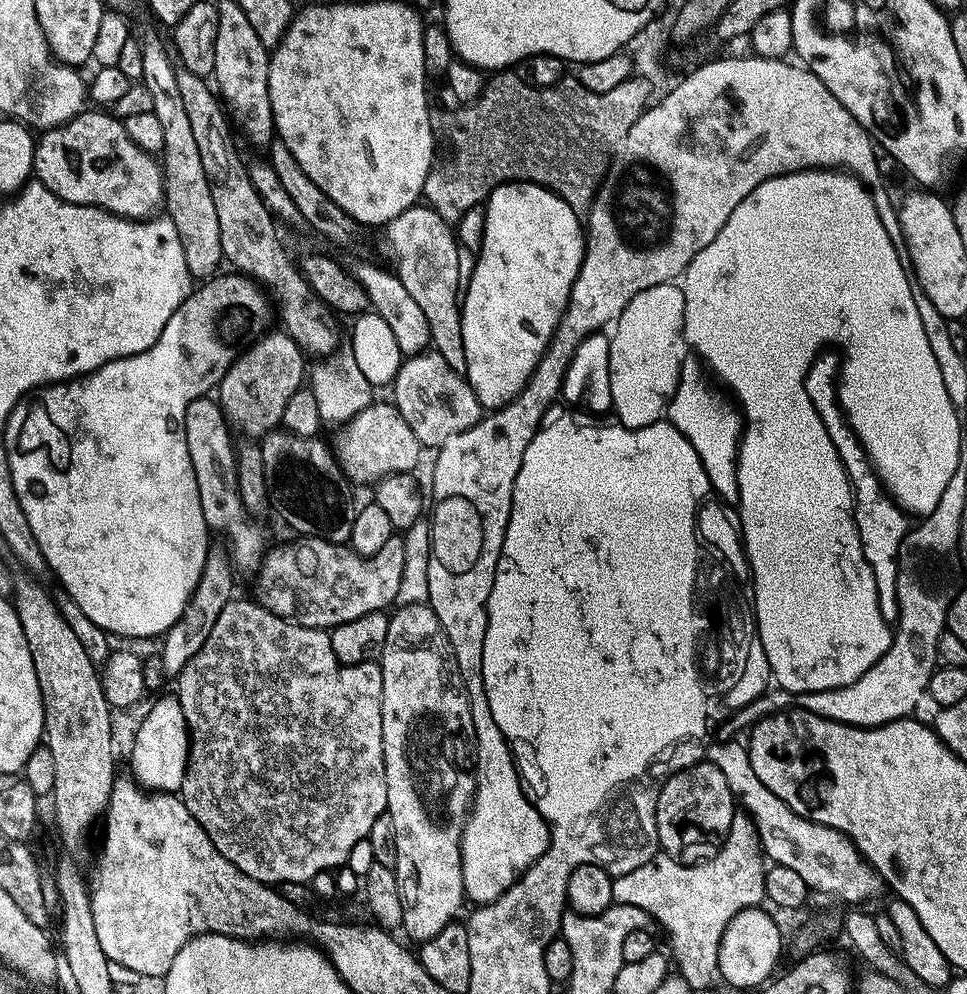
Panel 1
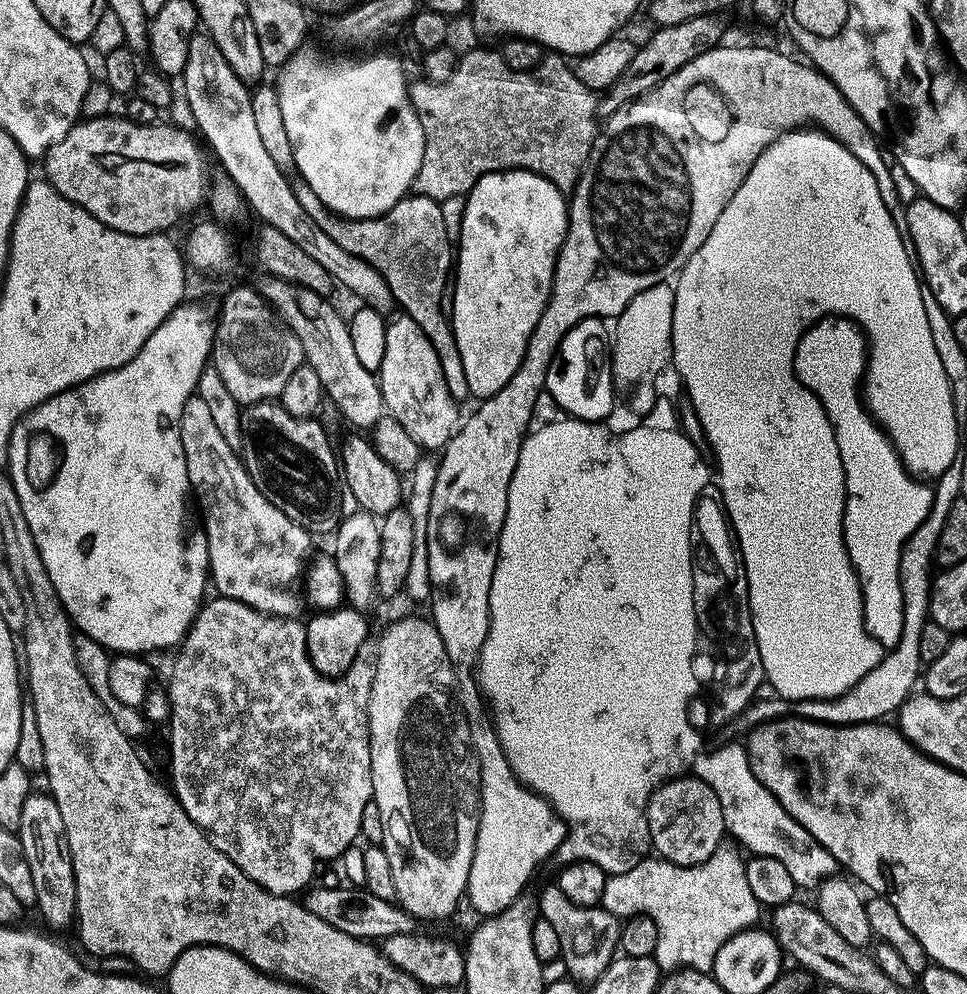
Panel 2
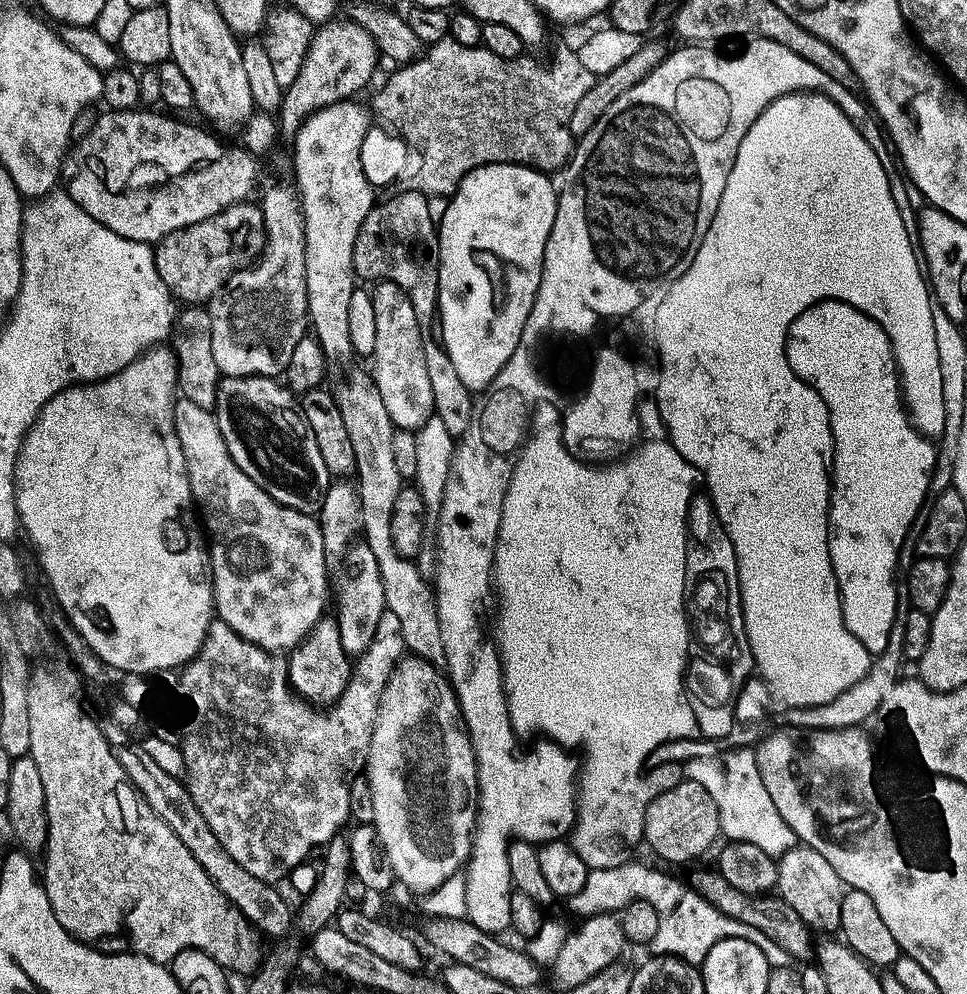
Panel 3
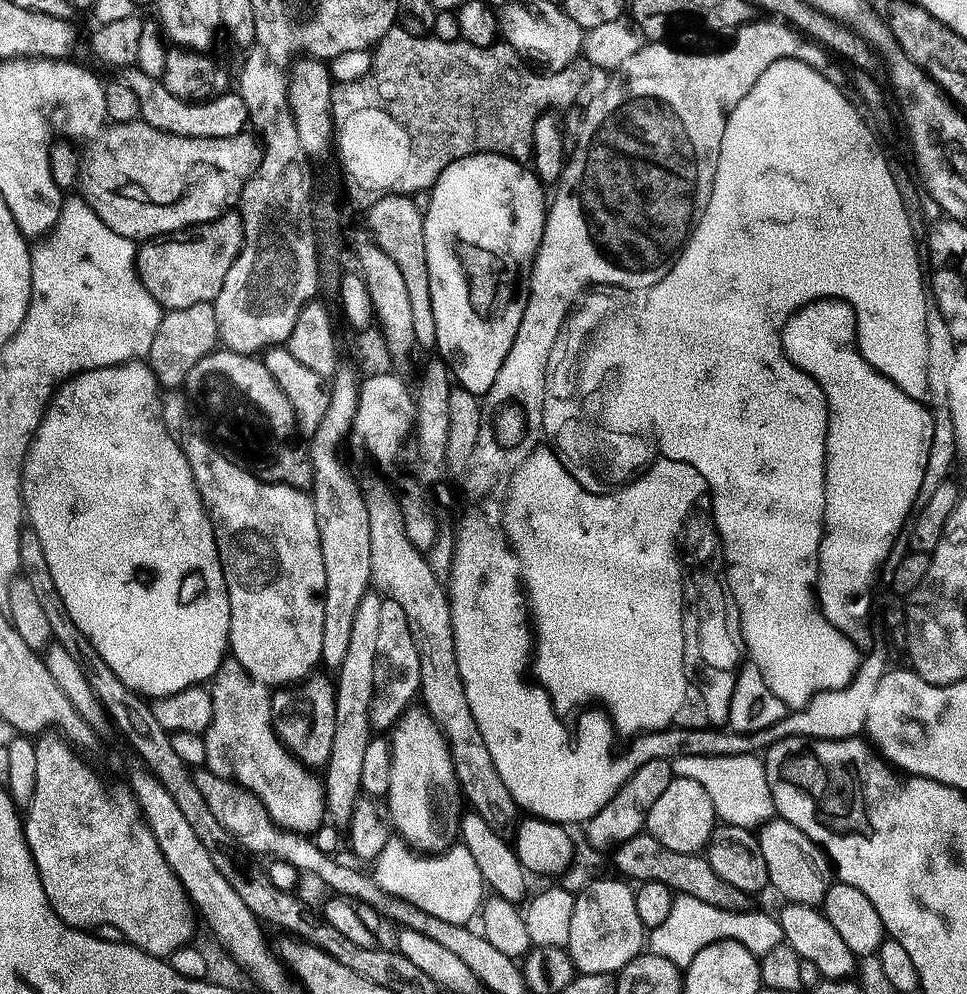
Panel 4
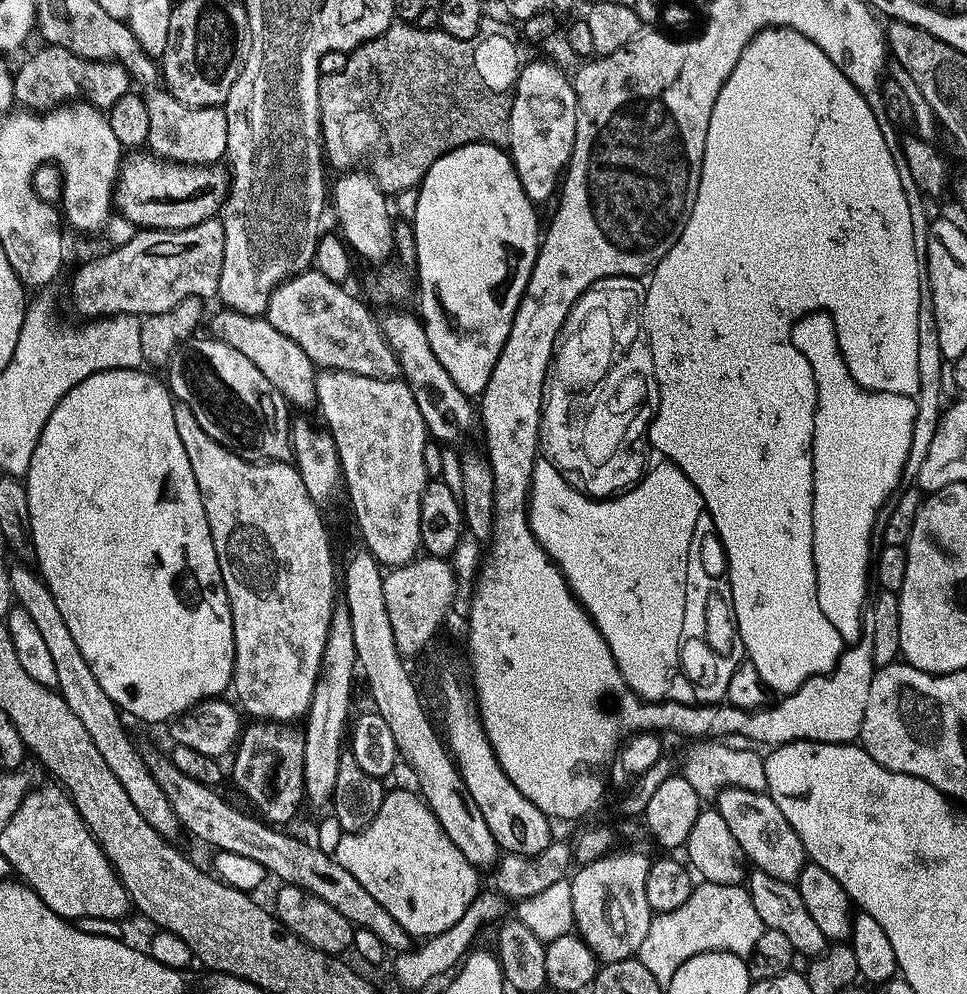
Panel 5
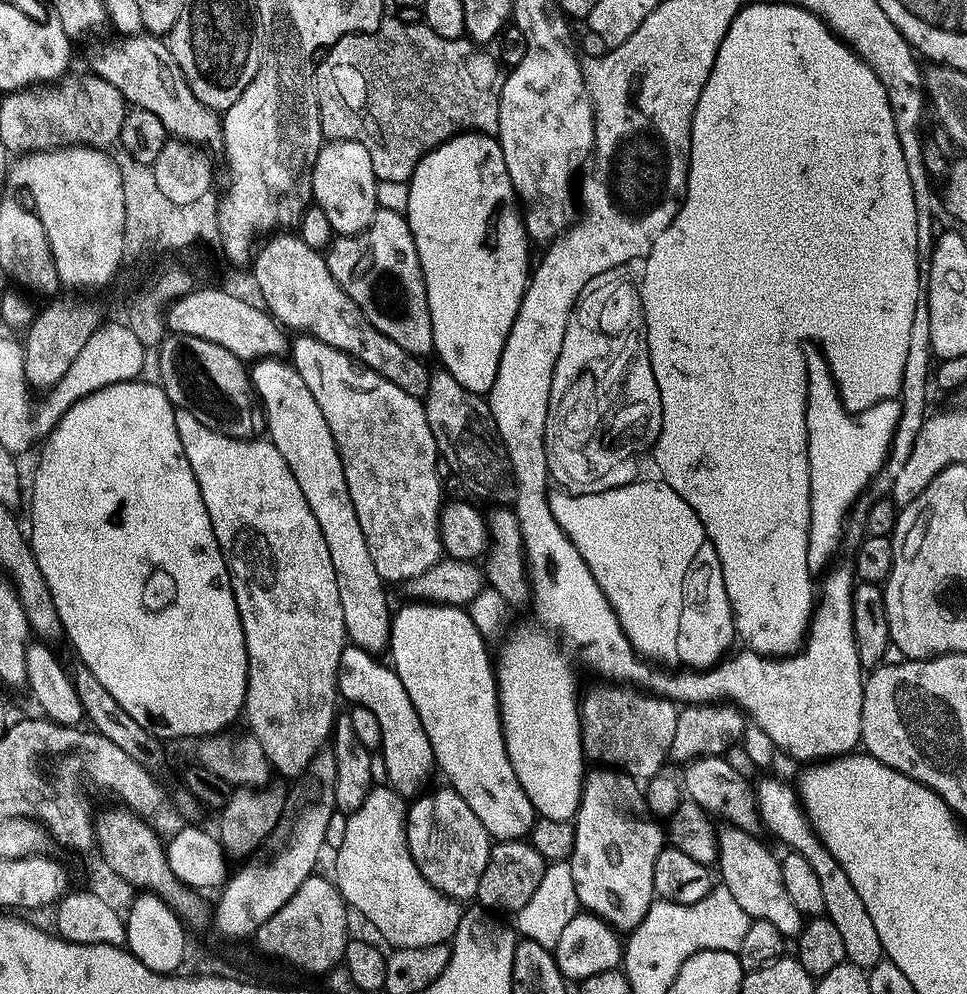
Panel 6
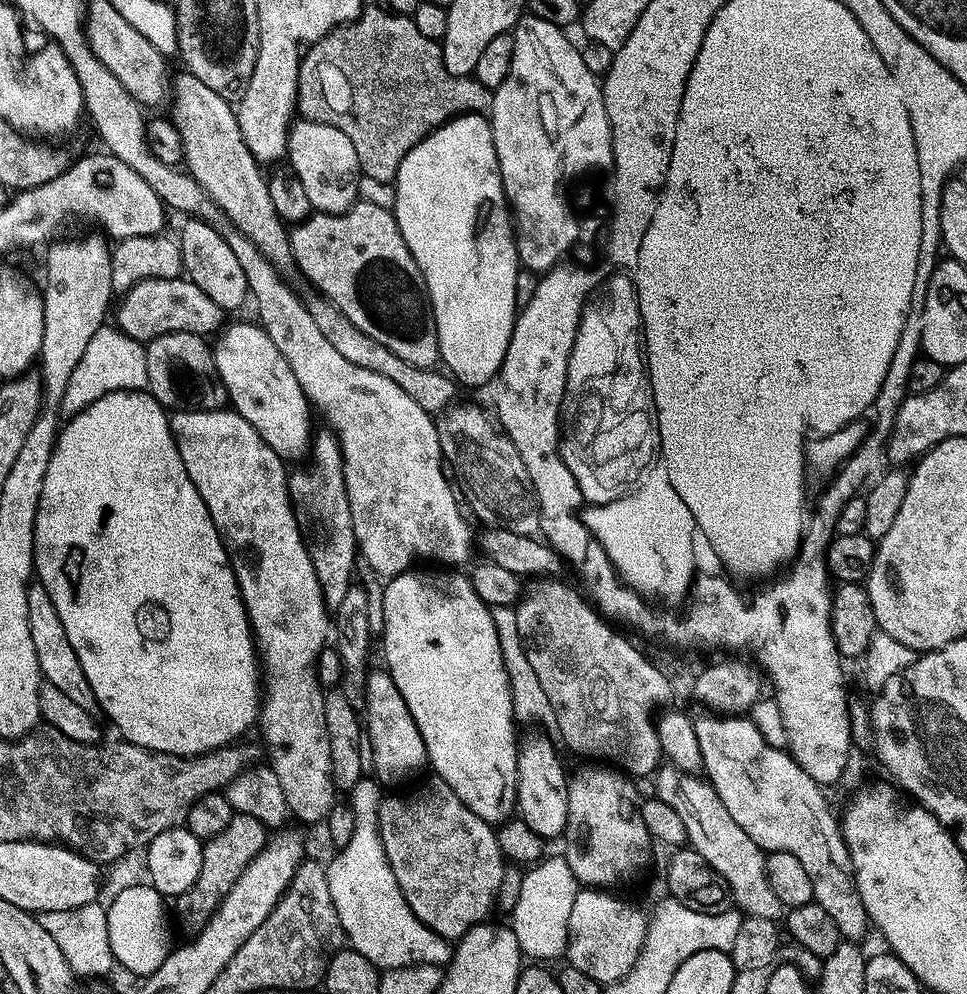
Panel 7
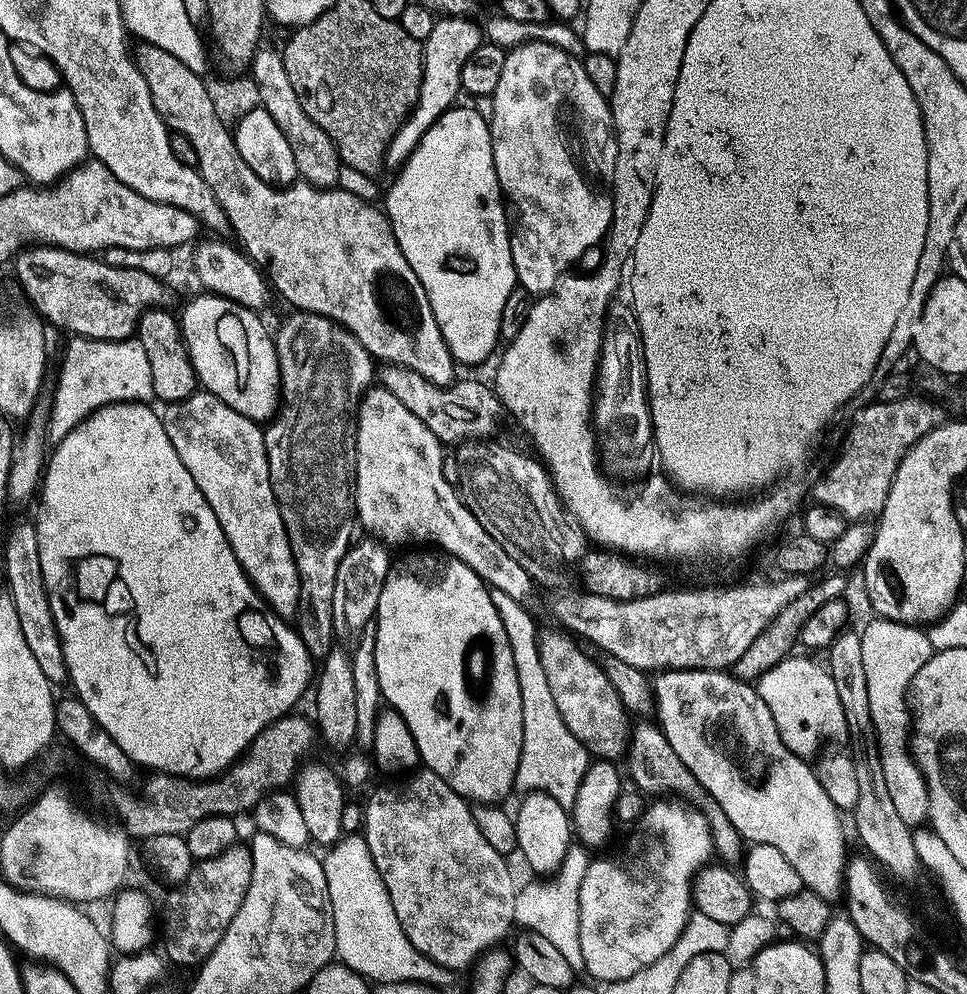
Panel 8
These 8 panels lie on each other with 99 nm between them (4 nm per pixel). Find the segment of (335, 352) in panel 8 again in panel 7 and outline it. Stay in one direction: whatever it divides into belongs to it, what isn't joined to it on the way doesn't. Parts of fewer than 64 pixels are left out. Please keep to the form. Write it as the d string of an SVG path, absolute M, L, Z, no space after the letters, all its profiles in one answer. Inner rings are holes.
M323 430L324 432L317 431L314 436L314 443L310 449L310 461L312 465L309 468L300 468L297 472L293 471L288 478L288 492L292 495L292 507L296 509L296 521L300 524L300 531L304 534L304 539L308 545L308 552L312 556L314 562L314 570L318 574L318 582L324 587L324 600L327 602L329 609L337 610L342 606L343 599L349 588L353 587L354 580L352 580L352 571L356 568L356 560L358 564L358 549L356 546L356 535L354 534L354 514L350 510L350 498L346 490L346 476L344 474L344 455L340 449L340 440L336 437L335 432L331 430Z

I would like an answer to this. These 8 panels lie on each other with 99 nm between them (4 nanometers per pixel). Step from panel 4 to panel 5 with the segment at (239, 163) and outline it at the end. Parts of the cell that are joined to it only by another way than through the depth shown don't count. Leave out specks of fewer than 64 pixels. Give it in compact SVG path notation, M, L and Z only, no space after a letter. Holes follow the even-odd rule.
M132 154L125 159L116 182L114 208L138 230L177 232L217 219L228 202L230 172L224 166L194 168L170 164L153 154Z

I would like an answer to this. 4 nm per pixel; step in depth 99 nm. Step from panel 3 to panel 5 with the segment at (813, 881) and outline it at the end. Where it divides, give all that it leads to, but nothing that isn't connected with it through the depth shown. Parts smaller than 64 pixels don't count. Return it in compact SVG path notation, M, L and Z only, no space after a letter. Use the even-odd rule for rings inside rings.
M725 787L724 793L714 803L715 810L726 820L726 825L738 840L744 855L752 864L756 863L755 867L759 871L783 884L799 881L800 871L806 867L806 853L800 835L794 826L790 826L786 814L778 810L771 796L763 791L751 792L750 788Z

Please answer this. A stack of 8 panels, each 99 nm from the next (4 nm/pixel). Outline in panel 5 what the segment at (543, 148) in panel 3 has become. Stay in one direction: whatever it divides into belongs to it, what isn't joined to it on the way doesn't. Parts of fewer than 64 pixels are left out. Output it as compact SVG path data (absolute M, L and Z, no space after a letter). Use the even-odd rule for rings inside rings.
M393 23L386 34L368 44L356 49L347 57L348 65L341 72L333 76L325 75L320 82L320 99L322 101L323 114L331 112L348 112L340 114L340 118L352 118L356 116L368 116L370 120L378 116L378 109L394 114L394 136L392 128L388 128L388 122L378 122L378 142L375 153L388 156L394 153L398 158L398 167L394 174L386 178L382 185L385 193L408 192L424 183L426 174L446 154L454 150L462 150L466 146L475 144L493 144L495 148L507 149L512 143L510 138L510 122L512 121L512 101L516 83L520 81L522 63L520 64L520 52L516 44L508 36L488 36L475 40L459 40L450 38L450 34L433 30L423 32L422 27L415 23ZM364 74L374 74L372 84L368 85ZM338 86L344 86L342 102L338 102Z

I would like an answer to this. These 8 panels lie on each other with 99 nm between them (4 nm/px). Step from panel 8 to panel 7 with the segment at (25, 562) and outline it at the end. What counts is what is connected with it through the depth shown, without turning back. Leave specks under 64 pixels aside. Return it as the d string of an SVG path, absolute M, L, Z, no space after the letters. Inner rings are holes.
M33 583L28 590L28 603L30 609L30 630L33 635L34 648L38 653L40 673L43 679L77 703L82 710L90 713L99 711L99 702L94 694L90 680L86 678L86 672L78 659L78 654L74 651L74 646L70 643L70 638L66 635L66 628L62 625L58 612L54 609L53 599L44 588L43 584Z

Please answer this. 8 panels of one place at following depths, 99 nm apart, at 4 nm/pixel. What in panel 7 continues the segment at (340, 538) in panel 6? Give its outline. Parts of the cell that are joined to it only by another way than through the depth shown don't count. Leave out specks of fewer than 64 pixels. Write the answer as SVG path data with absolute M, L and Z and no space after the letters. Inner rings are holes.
M255 323L231 324L219 333L220 341L214 344L214 371L228 393L231 407L258 430L281 460L305 459L314 443L314 410L294 370L290 370L290 362L282 358L263 328Z

